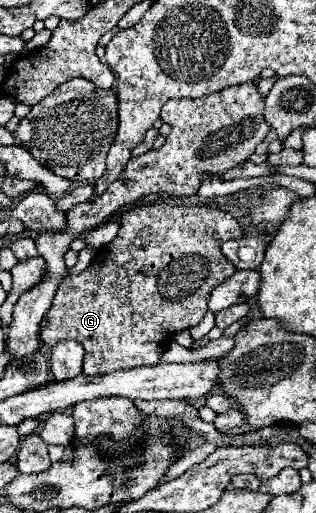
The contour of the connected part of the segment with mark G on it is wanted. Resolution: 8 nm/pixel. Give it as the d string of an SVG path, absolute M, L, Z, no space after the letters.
M149 202L125 210L117 238L105 248L99 248L95 260L81 274L67 276L59 286L53 306L45 314L47 324L41 330L43 342L53 348L59 340L77 340L85 348L85 376L159 364L169 340L179 330L199 324L207 312L209 292L235 272L235 266L223 256L221 244L239 239L243 233L241 224L229 212L209 206Z

